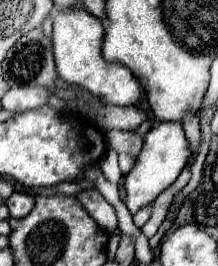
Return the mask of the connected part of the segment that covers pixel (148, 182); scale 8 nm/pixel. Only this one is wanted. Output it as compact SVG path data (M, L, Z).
M162 122L158 126L152 126L150 132L144 136L144 148L138 156L136 166L128 176L124 176L126 206L130 214L136 214L142 206L150 204L160 192L164 192L170 184L174 184L190 156L192 156L192 148L190 142L186 140L182 122Z

